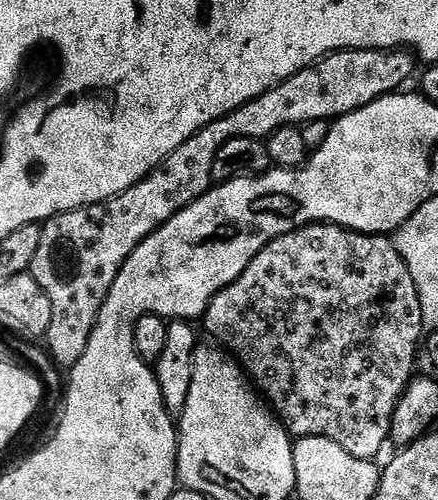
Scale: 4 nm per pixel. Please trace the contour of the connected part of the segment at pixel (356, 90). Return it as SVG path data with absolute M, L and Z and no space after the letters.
M408 49L400 50L336 50L333 54L328 54L326 58L320 58L313 66L305 66L295 76L291 76L283 84L279 84L275 88L271 88L271 92L267 92L263 96L259 96L255 100L251 100L247 104L243 104L243 108L239 108L230 114L224 114L219 120L215 120L211 124L207 124L199 132L195 132L195 136L191 136L191 140L187 140L183 144L179 144L179 148L175 148L175 152L171 152L171 156L167 156L167 160L163 160L159 166L156 166L150 174L147 175L139 184L135 184L131 188L127 188L127 192L123 192L119 196L115 196L106 202L100 202L94 206L84 206L81 210L69 210L65 214L57 214L49 219L48 222L41 226L41 235L39 236L39 248L35 252L35 260L31 267L31 273L35 280L39 280L39 288L43 288L43 292L47 292L48 298L51 300L51 328L47 328L43 339L44 345L49 345L49 354L64 368L71 368L79 360L79 356L83 356L83 352L87 352L87 340L91 340L91 332L95 328L95 320L99 316L99 312L103 308L103 304L107 300L107 292L111 292L111 284L115 284L115 276L119 276L119 268L123 268L123 264L127 264L127 260L131 256L131 252L135 252L135 248L139 248L139 244L143 240L147 240L147 236L151 236L162 226L167 224L167 220L171 220L180 210L187 208L195 200L199 200L214 185L213 181L213 165L215 164L215 155L218 154L219 148L223 148L223 144L232 138L259 138L268 139L270 134L274 134L279 128L284 126L302 127L307 122L324 122L326 120L336 120L345 114L355 112L359 108L363 108L367 104L371 104L375 99L381 98L385 94L396 94L402 89L401 86L409 77L416 75L419 70L419 62L416 57Z

